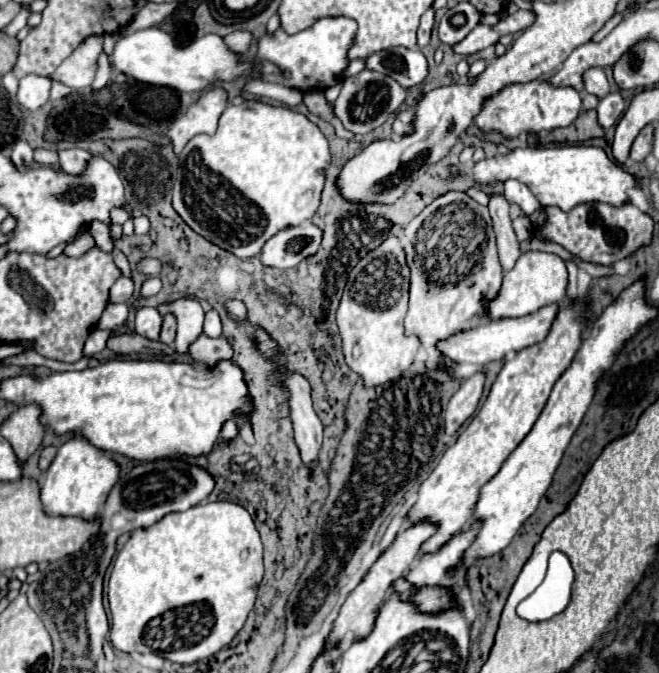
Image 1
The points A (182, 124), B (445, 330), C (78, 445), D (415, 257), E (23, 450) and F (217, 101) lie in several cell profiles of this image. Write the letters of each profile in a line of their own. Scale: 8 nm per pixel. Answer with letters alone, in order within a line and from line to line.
A F
B D
C
E

